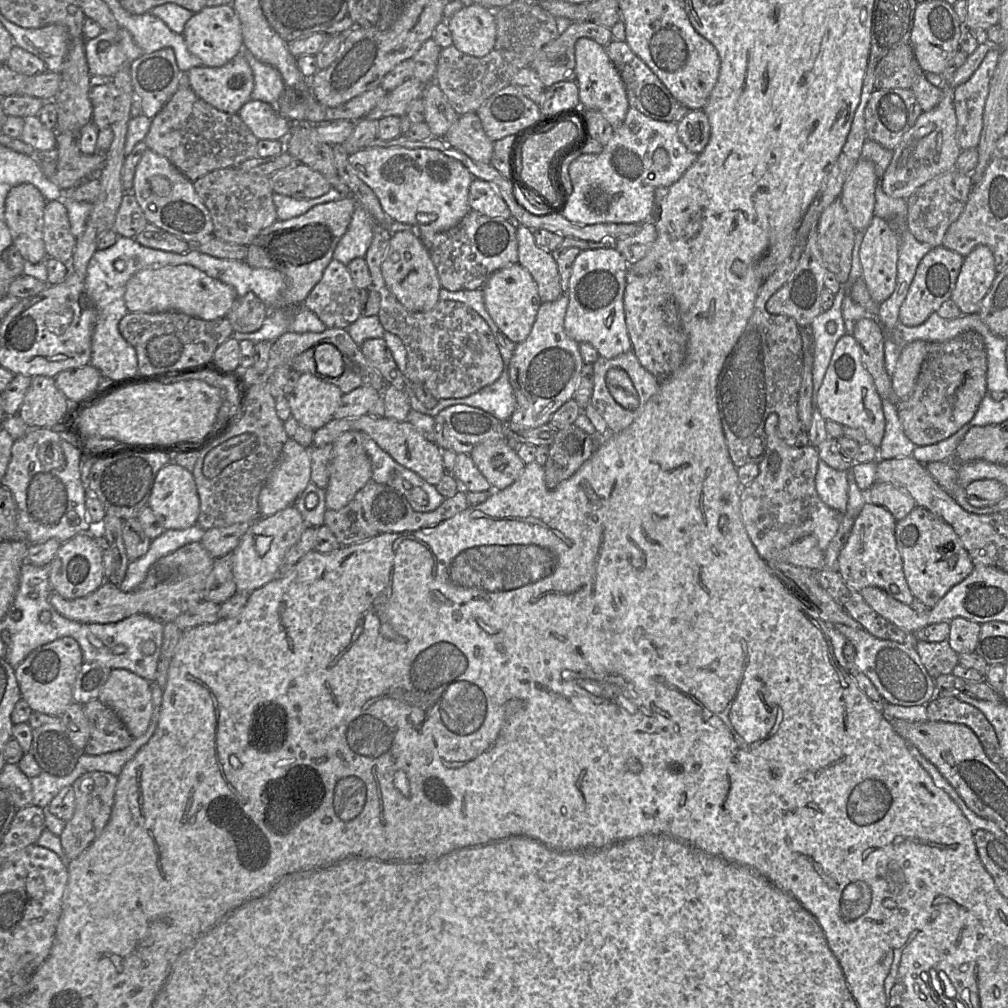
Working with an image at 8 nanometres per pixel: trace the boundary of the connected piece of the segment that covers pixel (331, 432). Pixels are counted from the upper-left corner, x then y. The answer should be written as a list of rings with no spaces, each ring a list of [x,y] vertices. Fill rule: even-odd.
[[[370,415],[358,418],[333,419],[314,432],[312,446],[321,447],[332,444],[336,438],[347,431],[365,432],[397,463],[415,472],[431,485],[437,485],[446,473],[442,456],[443,450],[436,443],[425,439],[408,420],[397,421]]]

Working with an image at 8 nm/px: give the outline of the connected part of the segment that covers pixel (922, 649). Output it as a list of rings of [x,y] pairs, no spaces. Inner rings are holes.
[[[948,640],[937,643],[917,641],[915,650],[933,679],[950,674],[959,662],[959,655],[951,648]]]

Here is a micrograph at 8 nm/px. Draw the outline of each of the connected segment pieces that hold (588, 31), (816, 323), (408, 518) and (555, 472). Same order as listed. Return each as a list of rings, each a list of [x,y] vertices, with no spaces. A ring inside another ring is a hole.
[[[592,21],[571,22],[562,34],[541,48],[528,66],[535,70],[545,88],[562,81],[576,82],[575,43],[579,38],[583,37],[589,38],[603,47],[606,47],[613,40],[610,29],[605,26]]]
[[[842,285],[832,307],[823,311],[806,327],[812,337],[813,365],[813,393],[812,406],[816,408],[818,391],[829,366],[834,348],[842,336],[847,334],[842,316],[842,303],[845,297],[845,285]]]
[[[370,481],[343,508],[339,510],[326,509],[324,525],[331,530],[341,546],[349,546],[387,532],[413,532],[434,527],[468,507],[467,492],[460,488],[452,498],[445,499],[434,511],[416,512],[399,491],[387,485]]]
[[[574,424],[557,430],[543,466],[546,487],[554,489],[562,481],[570,478],[591,457],[595,449],[595,439]]]

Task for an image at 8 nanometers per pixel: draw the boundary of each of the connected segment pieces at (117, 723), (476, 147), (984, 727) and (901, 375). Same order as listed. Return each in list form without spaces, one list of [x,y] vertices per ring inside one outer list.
[[[99,699],[84,704],[90,723],[90,738],[84,748],[88,755],[101,755],[125,749],[133,740],[118,715]]]
[[[476,113],[458,116],[442,139],[475,162],[490,163],[494,142],[485,133]]]
[[[935,696],[926,708],[929,721],[960,723],[968,726],[978,737],[988,758],[994,764],[1003,767],[995,730],[979,709],[958,700],[955,696]]]
[[[923,340],[908,343],[902,350],[891,375],[892,388],[897,399],[907,399],[912,393],[922,365],[931,353],[932,343]]]

